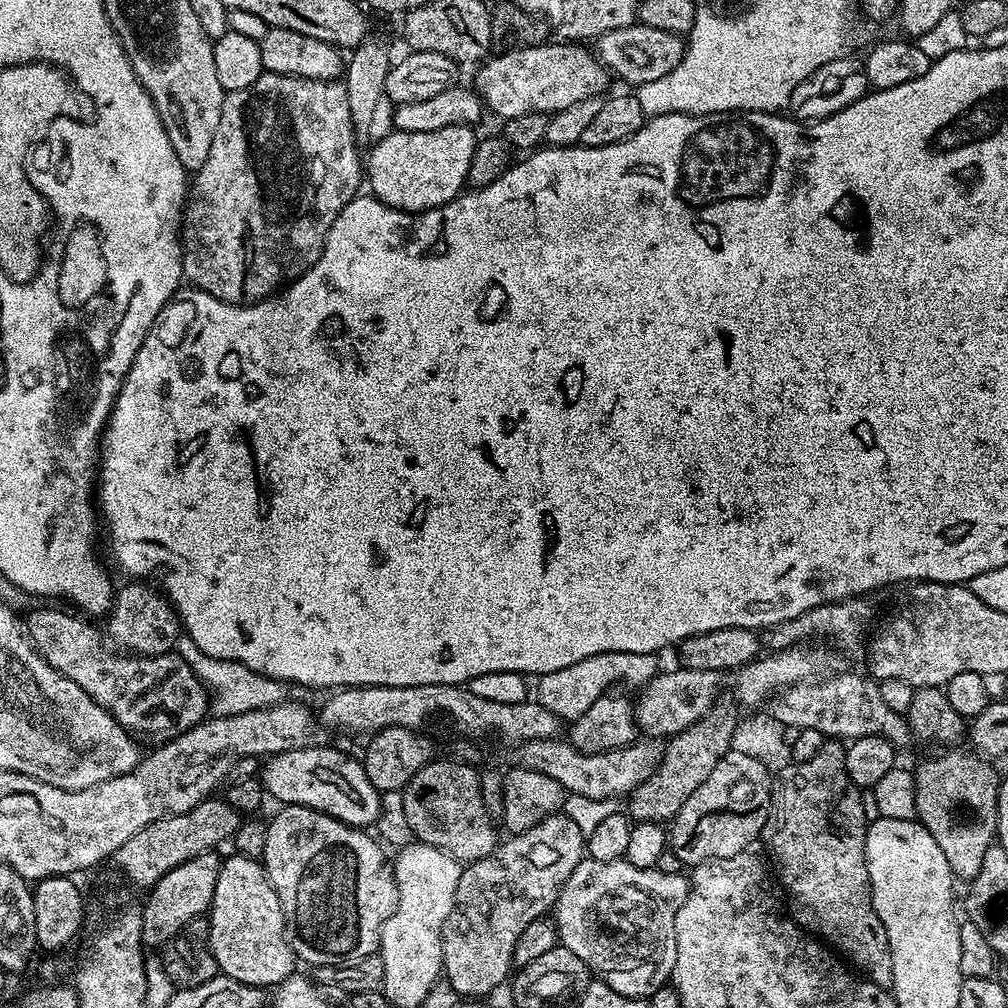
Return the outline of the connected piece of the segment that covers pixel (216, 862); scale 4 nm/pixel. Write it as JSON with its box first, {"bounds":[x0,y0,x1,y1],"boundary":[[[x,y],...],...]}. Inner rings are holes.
{"bounds":[142,851,221,946],"boundary":[[[215,851],[203,852],[194,858],[190,858],[190,862],[182,862],[182,866],[174,866],[174,870],[170,870],[170,874],[162,874],[162,878],[158,878],[158,882],[152,885],[147,893],[148,901],[142,904],[142,938],[145,945],[163,946],[169,940],[173,940],[184,927],[196,916],[204,916],[211,909],[212,899],[214,898],[214,886],[218,882],[218,874],[220,873],[221,857],[216,857]]]}

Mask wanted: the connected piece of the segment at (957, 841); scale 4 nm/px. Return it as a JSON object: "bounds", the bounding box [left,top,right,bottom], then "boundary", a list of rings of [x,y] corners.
{"bounds":[914,752,1002,882],"boundary":[[[968,752],[932,756],[914,768],[916,820],[938,842],[942,854],[946,854],[953,877],[961,876],[964,882],[971,882],[982,870],[986,850],[997,843],[998,792],[1002,779],[991,759]]]}

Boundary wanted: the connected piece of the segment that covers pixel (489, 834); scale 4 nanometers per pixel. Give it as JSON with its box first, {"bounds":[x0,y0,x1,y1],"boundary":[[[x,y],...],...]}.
{"bounds":[402,758,496,864],"boundary":[[[434,758],[420,767],[402,790],[403,805],[406,822],[419,843],[442,849],[469,864],[488,856],[496,847],[496,824],[482,800],[479,771],[471,763],[451,759]]]}

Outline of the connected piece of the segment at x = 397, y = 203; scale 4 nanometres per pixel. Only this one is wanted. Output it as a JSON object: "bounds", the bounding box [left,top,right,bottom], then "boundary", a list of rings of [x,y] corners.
{"bounds":[366,124,478,212],"boundary":[[[466,124],[433,132],[389,131],[389,136],[371,145],[372,153],[366,156],[366,184],[372,187],[371,195],[399,212],[425,212],[450,203],[468,184],[470,158],[478,143],[472,131]]]}

